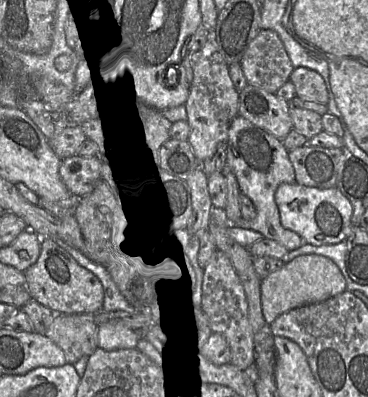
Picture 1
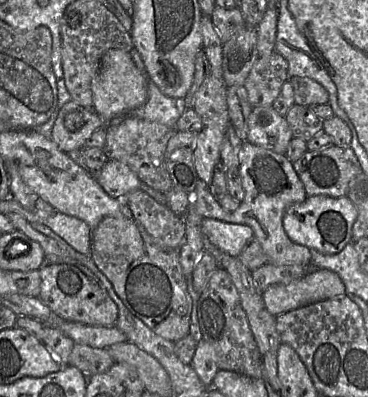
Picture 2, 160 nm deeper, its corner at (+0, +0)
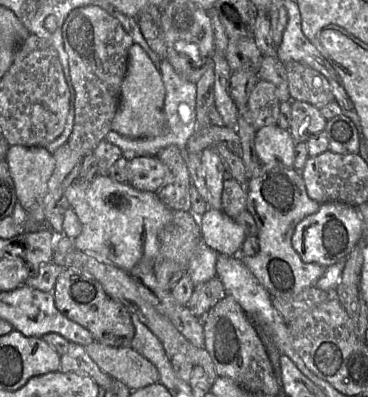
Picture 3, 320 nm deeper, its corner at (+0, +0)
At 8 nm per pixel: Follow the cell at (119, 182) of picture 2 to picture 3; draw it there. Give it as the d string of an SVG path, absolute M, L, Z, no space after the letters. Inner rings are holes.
M137 156L128 160L128 184L137 190L156 192L168 180L168 171L156 156Z

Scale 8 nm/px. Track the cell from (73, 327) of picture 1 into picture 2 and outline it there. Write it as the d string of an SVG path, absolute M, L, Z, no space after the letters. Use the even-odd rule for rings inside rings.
M74 344L68 366L78 368L83 374L91 376L107 372L115 362L105 348L92 348Z

